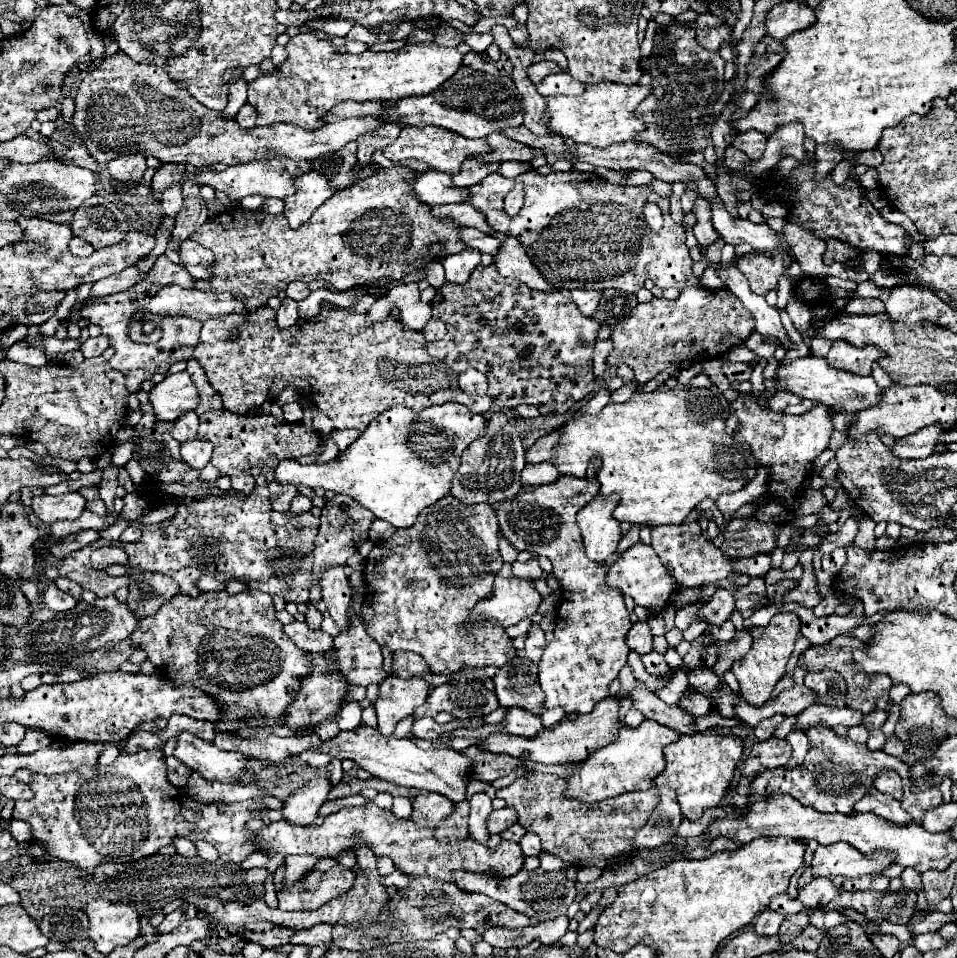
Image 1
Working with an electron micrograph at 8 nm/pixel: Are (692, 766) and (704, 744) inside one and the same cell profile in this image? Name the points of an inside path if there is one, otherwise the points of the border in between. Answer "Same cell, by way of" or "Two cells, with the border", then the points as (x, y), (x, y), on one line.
Same cell, by way of (696, 756)

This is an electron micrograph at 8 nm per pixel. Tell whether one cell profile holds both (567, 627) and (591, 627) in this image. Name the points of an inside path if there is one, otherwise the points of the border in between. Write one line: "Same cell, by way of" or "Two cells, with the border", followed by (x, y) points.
Same cell, by way of (581, 631)

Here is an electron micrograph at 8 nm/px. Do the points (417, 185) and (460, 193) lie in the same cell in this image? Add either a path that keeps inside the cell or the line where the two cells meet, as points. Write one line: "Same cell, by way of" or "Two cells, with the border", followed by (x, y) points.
Same cell, by way of (439, 197)

